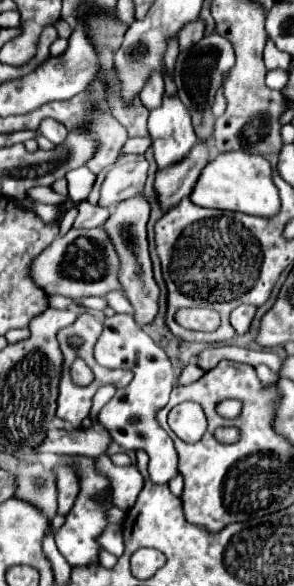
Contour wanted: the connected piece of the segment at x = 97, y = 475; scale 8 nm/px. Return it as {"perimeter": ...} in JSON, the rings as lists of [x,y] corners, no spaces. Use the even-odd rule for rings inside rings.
{"perimeter":[[[61,457],[61,461],[57,465],[71,465],[75,467],[75,473],[79,477],[79,495],[75,499],[73,509],[65,515],[65,523],[63,527],[57,531],[55,535],[55,543],[57,549],[61,551],[61,555],[67,559],[67,563],[71,567],[85,567],[85,565],[97,565],[99,563],[99,553],[101,553],[101,545],[97,543],[101,531],[105,531],[105,527],[109,525],[107,521],[107,509],[113,505],[113,497],[111,497],[111,481],[107,479],[107,475],[103,475],[97,469],[95,459],[89,457]],[[105,493],[105,501],[99,501],[97,495]]]}

